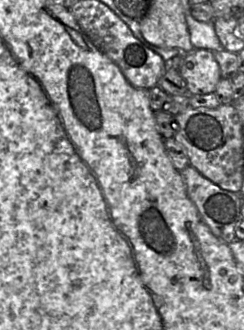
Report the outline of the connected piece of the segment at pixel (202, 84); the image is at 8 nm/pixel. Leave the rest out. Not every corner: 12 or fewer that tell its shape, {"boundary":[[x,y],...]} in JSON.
{"boundary":[[215,53],[184,54],[188,94],[213,93],[222,78]]}

